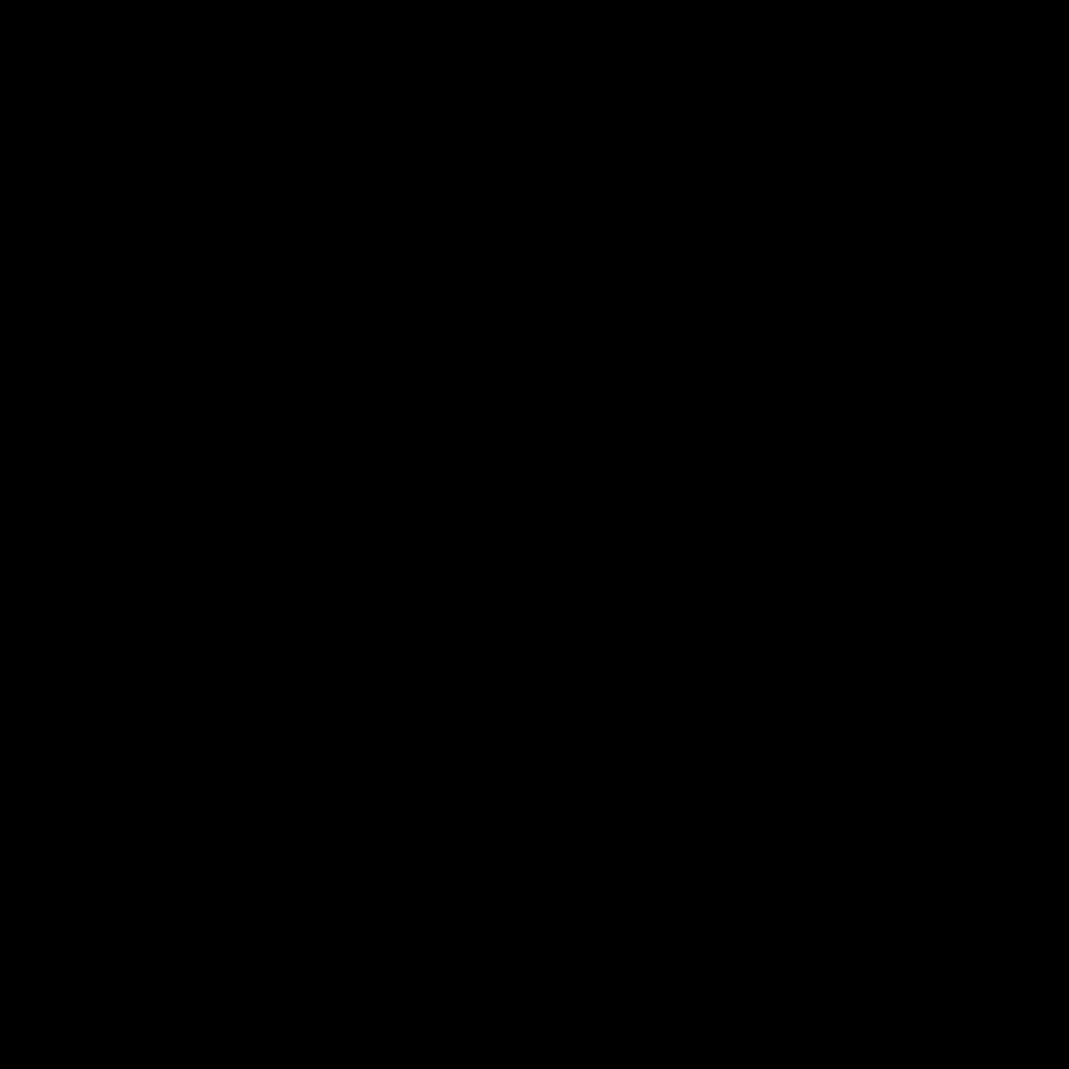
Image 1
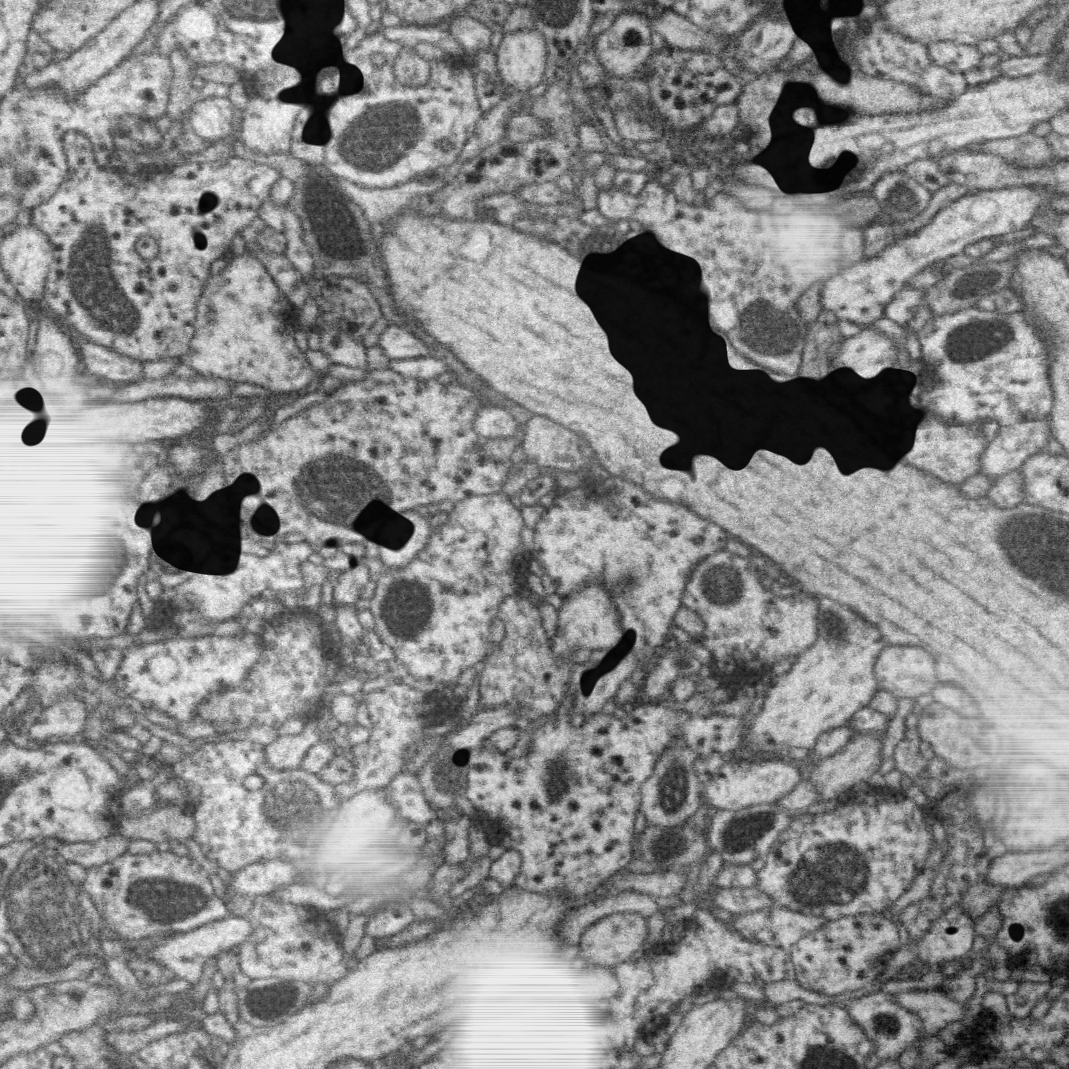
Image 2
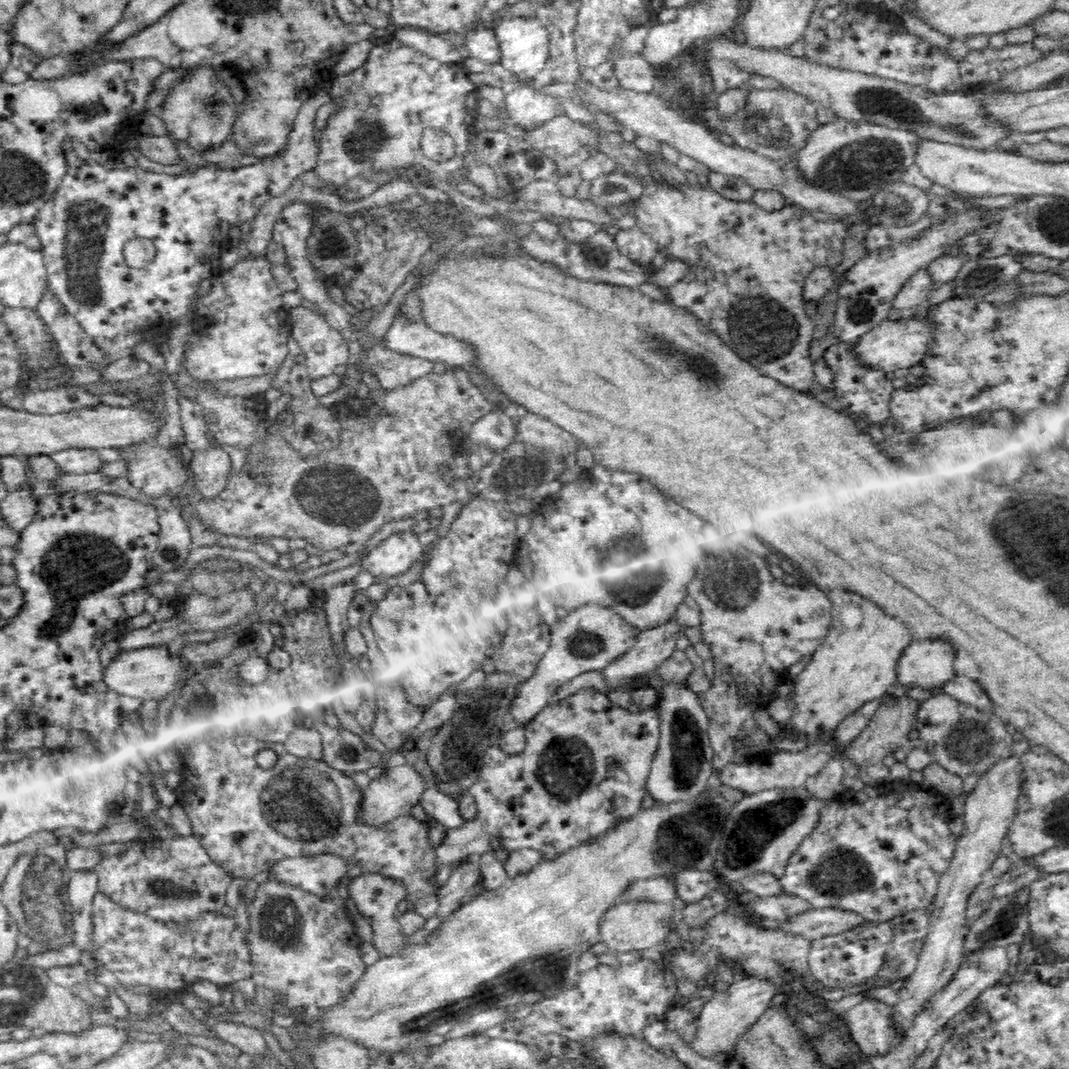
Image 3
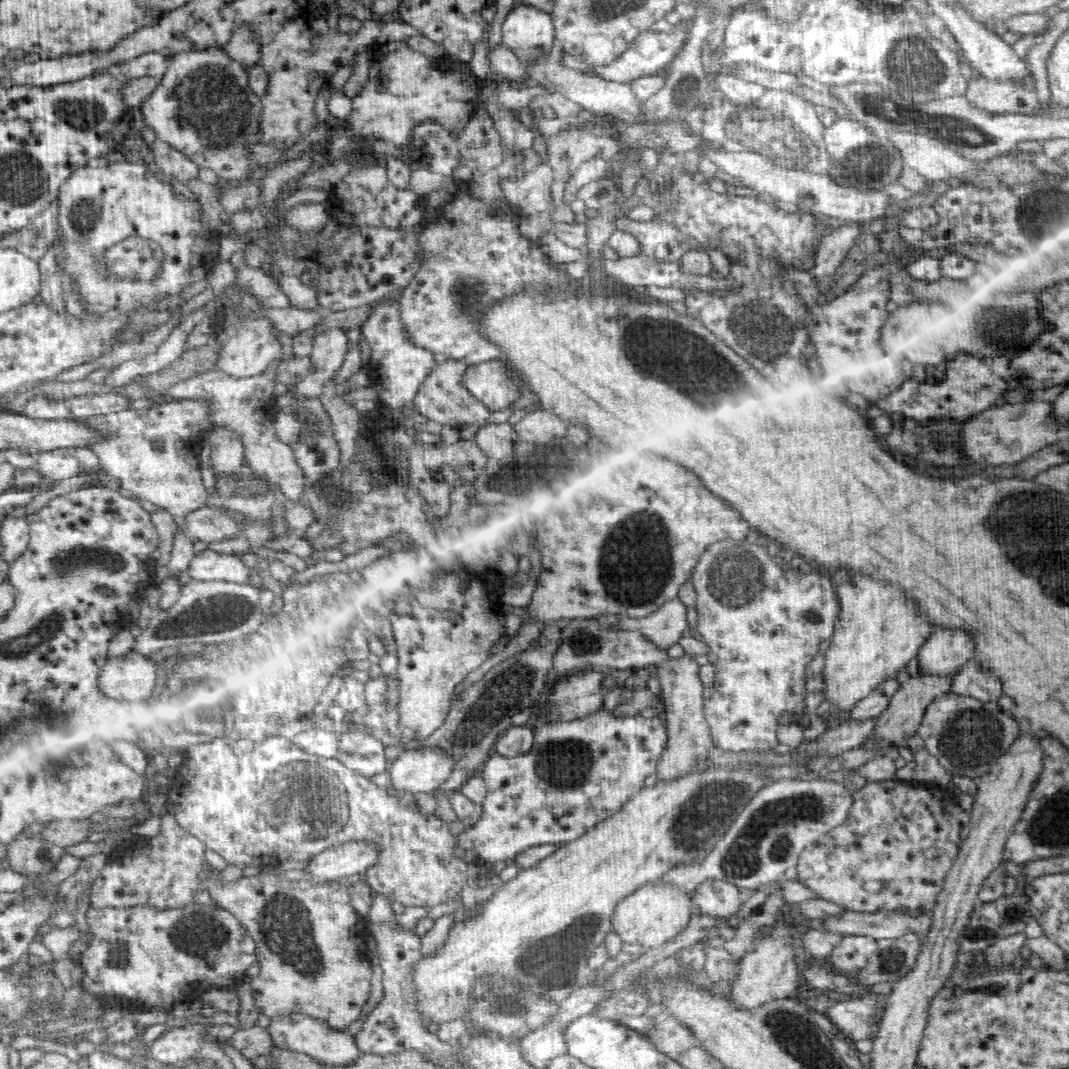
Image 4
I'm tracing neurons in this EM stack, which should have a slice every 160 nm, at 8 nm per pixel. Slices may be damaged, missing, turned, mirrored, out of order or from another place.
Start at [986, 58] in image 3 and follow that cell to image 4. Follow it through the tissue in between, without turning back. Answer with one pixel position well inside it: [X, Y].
[1035, 50]

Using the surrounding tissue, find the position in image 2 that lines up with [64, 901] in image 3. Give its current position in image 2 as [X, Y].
[57, 903]

